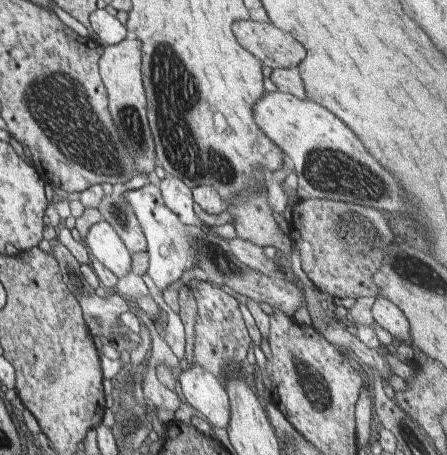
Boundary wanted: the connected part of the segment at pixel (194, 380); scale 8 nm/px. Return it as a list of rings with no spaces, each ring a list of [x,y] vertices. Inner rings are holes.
[[[200,365],[178,372],[178,391],[185,402],[206,416],[217,431],[226,430],[231,417],[231,404],[225,386],[216,375]]]

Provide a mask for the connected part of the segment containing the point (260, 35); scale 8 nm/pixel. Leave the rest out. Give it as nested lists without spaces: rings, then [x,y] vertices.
[[[237,20],[232,30],[240,46],[270,68],[298,67],[300,61],[305,59],[306,49],[300,42],[271,22]]]

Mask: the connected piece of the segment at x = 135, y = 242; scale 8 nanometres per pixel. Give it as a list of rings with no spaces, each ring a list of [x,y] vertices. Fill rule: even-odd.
[[[106,196],[98,206],[103,220],[108,221],[131,253],[147,250],[147,240],[134,211],[123,196]]]

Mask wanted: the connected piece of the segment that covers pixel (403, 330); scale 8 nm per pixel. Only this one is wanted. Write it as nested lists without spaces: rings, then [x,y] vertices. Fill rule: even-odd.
[[[383,296],[375,298],[371,308],[375,322],[393,337],[398,337],[404,342],[410,341],[409,322],[406,315],[390,300]]]

